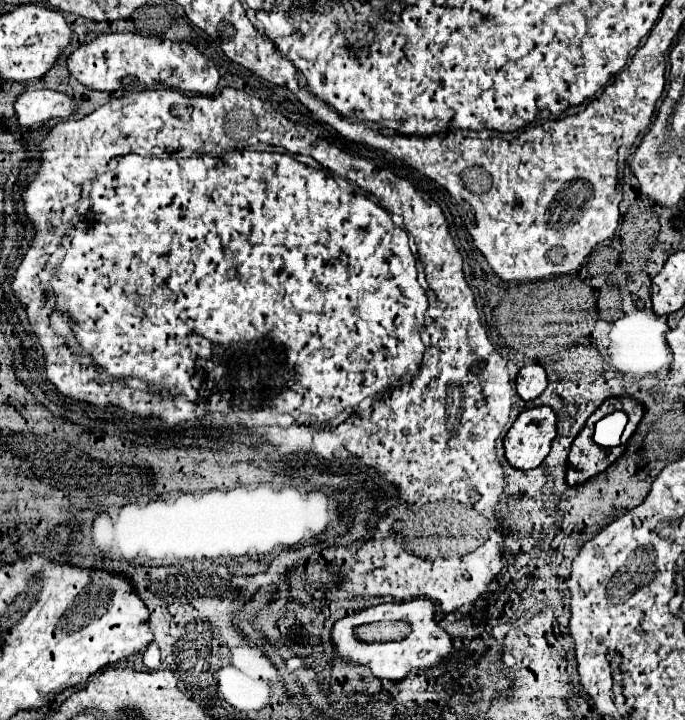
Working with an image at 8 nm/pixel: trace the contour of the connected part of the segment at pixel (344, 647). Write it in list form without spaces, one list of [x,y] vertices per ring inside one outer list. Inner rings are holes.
[[[411,599],[401,603],[381,603],[367,609],[361,609],[353,615],[347,615],[339,619],[331,629],[331,645],[335,651],[335,657],[343,663],[365,667],[379,679],[403,679],[413,669],[423,669],[439,663],[451,653],[451,637],[435,623],[435,605],[429,599]],[[373,621],[405,621],[411,625],[411,633],[401,641],[389,641],[389,643],[363,643],[357,641],[353,635],[353,627]]]

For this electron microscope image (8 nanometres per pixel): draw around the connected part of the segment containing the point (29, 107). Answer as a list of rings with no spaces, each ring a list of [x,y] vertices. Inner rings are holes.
[[[25,91],[15,99],[15,115],[19,125],[33,127],[49,119],[65,119],[75,111],[75,101],[57,91]]]

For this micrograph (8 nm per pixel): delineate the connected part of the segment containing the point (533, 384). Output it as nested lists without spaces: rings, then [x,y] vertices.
[[[527,365],[519,371],[517,375],[517,395],[523,399],[523,401],[533,401],[537,399],[545,387],[547,387],[547,375],[545,375],[545,369],[541,365]]]

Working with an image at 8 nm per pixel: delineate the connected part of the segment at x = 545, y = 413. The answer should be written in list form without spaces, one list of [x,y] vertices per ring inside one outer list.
[[[533,407],[513,421],[503,439],[505,457],[511,467],[527,471],[547,457],[555,431],[555,413],[549,407]]]

